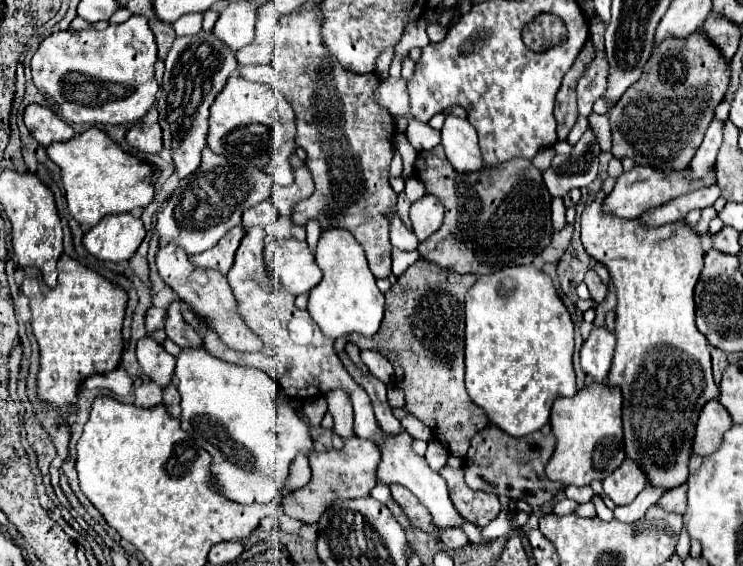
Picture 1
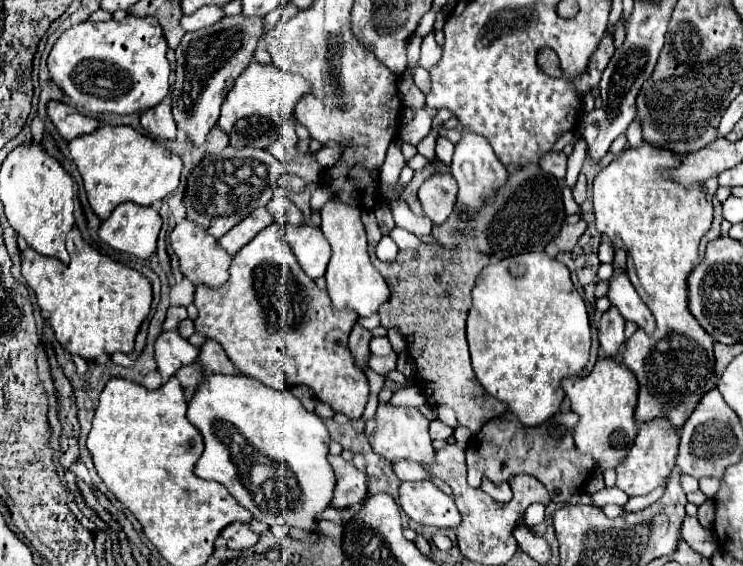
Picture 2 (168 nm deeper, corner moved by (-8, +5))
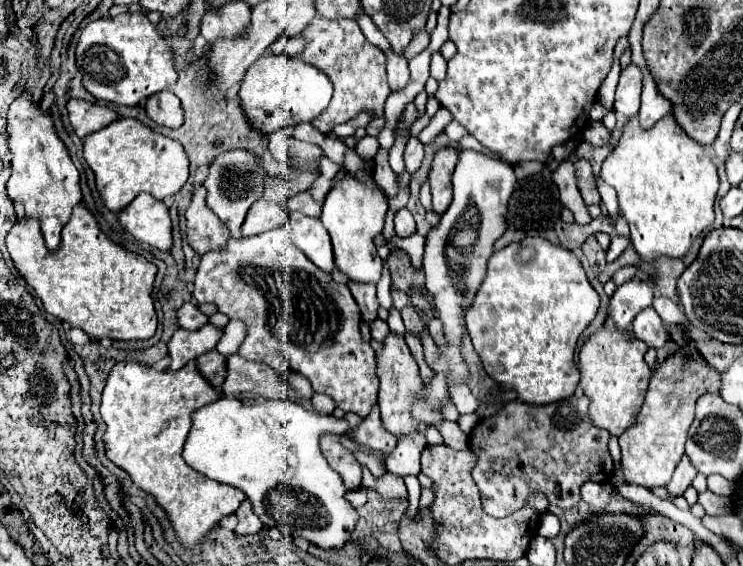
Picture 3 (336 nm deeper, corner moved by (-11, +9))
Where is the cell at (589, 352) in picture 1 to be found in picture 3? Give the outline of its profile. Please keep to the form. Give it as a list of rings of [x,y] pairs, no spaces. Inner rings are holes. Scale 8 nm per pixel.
[[[632,279],[616,289],[610,297],[608,317],[616,329],[626,331],[632,325],[636,313],[652,303],[654,297],[654,283]]]

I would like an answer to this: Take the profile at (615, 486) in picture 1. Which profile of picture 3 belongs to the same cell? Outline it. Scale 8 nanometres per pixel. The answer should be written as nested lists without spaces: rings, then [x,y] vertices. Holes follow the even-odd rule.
[[[664,361],[660,369],[650,377],[650,385],[646,391],[644,405],[638,413],[636,425],[620,437],[622,449],[622,473],[628,483],[636,483],[642,487],[664,487],[678,461],[684,455],[686,433],[694,421],[694,405],[700,395],[708,391],[718,391],[720,373],[704,363],[692,361],[688,369],[680,369],[680,361]]]

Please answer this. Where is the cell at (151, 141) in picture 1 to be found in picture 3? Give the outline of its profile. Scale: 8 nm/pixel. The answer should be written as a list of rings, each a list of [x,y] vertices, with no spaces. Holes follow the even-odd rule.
[[[172,91],[152,95],[146,101],[146,113],[154,123],[170,127],[170,129],[176,129],[176,127],[180,127],[184,123],[180,99]]]

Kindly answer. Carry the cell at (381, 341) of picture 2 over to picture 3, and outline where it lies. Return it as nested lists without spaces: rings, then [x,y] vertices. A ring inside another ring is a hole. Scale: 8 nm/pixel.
[[[376,319],[374,323],[372,323],[372,337],[376,339],[376,341],[384,341],[386,339],[386,335],[390,333],[390,329],[388,329],[388,323],[384,323],[384,321],[380,321],[380,319]]]

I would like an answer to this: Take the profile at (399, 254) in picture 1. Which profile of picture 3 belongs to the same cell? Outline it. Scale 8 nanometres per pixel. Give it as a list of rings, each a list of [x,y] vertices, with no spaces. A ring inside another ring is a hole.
[[[402,207],[402,209],[396,213],[394,225],[396,225],[396,235],[400,235],[400,237],[410,237],[410,235],[416,233],[414,217],[412,217],[412,213],[410,213],[406,207]]]

